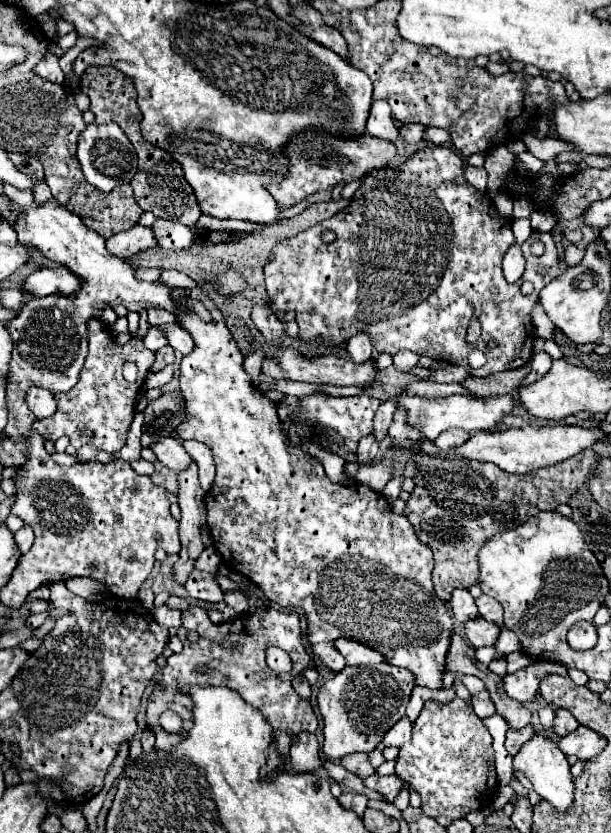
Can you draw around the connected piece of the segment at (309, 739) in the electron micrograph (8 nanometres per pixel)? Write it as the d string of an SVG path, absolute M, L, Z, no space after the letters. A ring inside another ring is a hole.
M297 733L291 743L291 767L293 771L307 771L307 769L319 769L319 745L315 735L311 733Z

